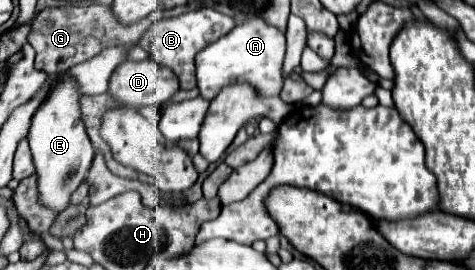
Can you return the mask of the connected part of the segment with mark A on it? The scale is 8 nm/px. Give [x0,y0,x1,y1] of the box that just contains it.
[195,17,285,101]

